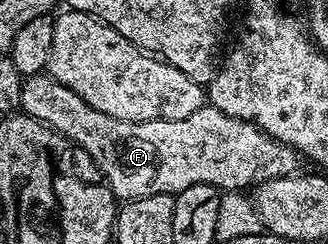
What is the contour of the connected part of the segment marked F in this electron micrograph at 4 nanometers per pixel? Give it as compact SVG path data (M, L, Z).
M44 71L32 73L22 82L20 103L18 108L26 116L66 137L80 150L91 156L91 161L103 172L102 180L120 202L136 201L145 195L169 193L178 195L197 183L213 185L220 191L243 191L250 187L258 187L274 177L292 176L300 168L301 158L294 149L270 137L264 129L258 129L253 123L242 121L240 117L225 115L225 111L204 107L193 111L193 115L185 115L185 119L176 121L126 121L113 119L113 115L105 115L105 111L97 111L97 107L89 107L77 91L69 91L65 83L57 83L51 74Z

